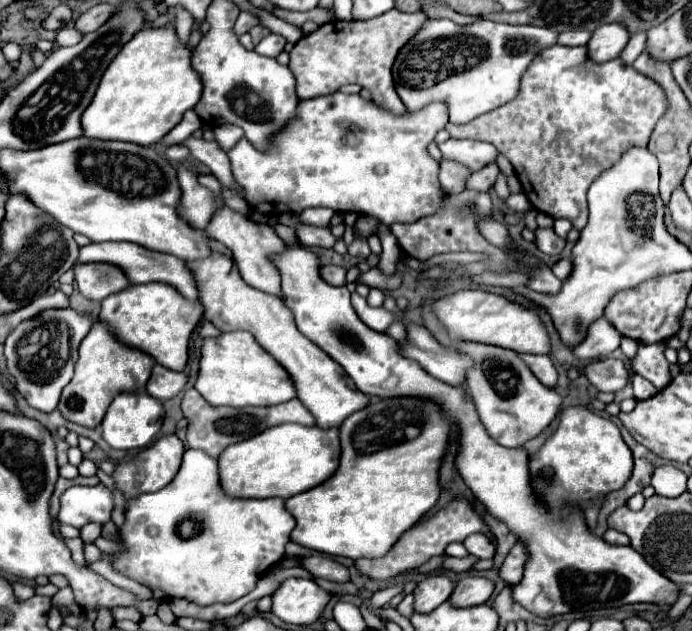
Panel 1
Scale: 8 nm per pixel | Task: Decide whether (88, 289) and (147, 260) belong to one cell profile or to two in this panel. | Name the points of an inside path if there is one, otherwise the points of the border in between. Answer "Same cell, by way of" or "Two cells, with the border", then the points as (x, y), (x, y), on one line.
Two cells, with the border (77, 264), (96, 262), (112, 263), (117, 267), (121, 267), (121, 269), (125, 271), (125, 275), (127, 275), (129, 281), (131, 281), (132, 284)

